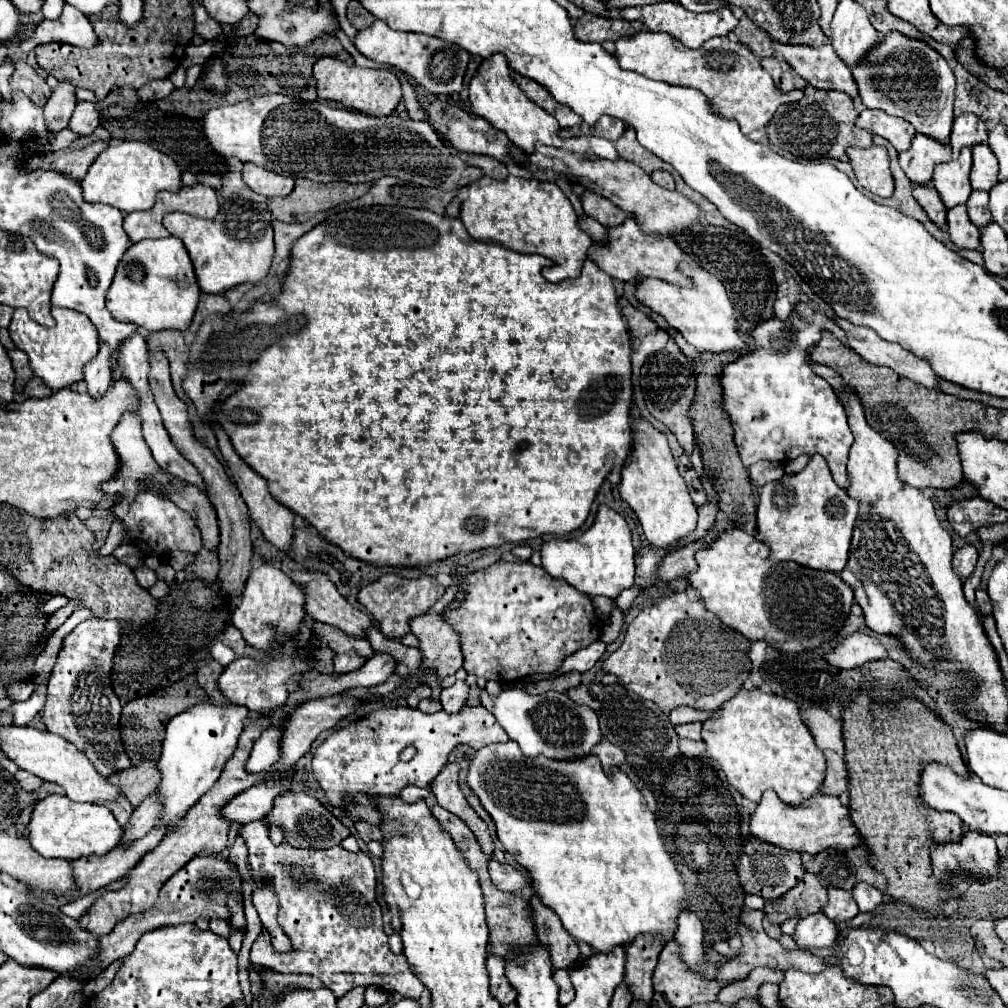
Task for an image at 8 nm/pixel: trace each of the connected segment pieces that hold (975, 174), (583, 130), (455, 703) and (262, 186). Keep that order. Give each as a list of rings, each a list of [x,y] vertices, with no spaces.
[[[978,144],[978,148],[972,148],[972,154],[974,164],[970,172],[970,184],[974,190],[990,192],[990,188],[998,182],[998,160],[986,144]]]
[[[602,116],[596,126],[576,126],[576,128],[564,128],[560,130],[562,138],[572,138],[572,136],[582,136],[582,134],[590,134],[590,136],[602,136],[608,140],[618,140],[618,136],[622,136],[622,132],[626,130],[622,120],[616,120],[612,116]]]
[[[458,680],[454,686],[444,688],[440,694],[440,702],[442,702],[442,710],[448,714],[456,714],[462,710],[464,702],[468,696],[468,684],[464,680]]]
[[[252,162],[244,164],[244,182],[256,192],[256,194],[262,194],[262,196],[268,196],[268,198],[274,198],[274,196],[288,196],[292,190],[294,190],[294,180],[288,178],[288,176],[280,176],[280,174],[274,174],[266,168],[260,168]]]

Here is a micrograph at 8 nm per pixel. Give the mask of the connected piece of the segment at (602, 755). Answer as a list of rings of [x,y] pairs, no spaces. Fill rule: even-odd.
[[[602,738],[602,742],[594,746],[592,754],[596,754],[600,758],[600,762],[608,774],[610,774],[612,766],[620,766],[624,762],[624,752],[618,746],[610,744],[606,738]]]

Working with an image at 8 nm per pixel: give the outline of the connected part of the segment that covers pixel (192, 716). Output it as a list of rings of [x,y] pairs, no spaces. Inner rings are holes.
[[[196,704],[188,712],[182,712],[168,722],[162,756],[158,760],[160,784],[156,796],[160,798],[162,814],[156,826],[164,826],[168,832],[174,832],[182,826],[188,810],[210,790],[210,786],[218,780],[226,760],[236,750],[246,716],[248,710],[244,706]]]

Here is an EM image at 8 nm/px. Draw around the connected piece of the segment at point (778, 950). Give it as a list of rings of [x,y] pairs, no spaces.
[[[742,906],[742,912],[740,912],[740,920],[738,920],[738,932],[740,932],[740,938],[742,938],[742,950],[740,954],[728,962],[726,966],[722,966],[722,970],[718,972],[718,980],[722,982],[734,982],[734,980],[742,980],[746,978],[756,966],[770,966],[770,968],[780,968],[780,970],[788,970],[788,968],[798,968],[798,970],[804,970],[804,972],[822,972],[828,964],[824,958],[818,958],[810,952],[802,952],[802,950],[792,950],[792,952],[786,952],[782,948],[782,944],[778,940],[772,940],[764,928],[762,928],[762,920],[764,920],[764,910],[752,910],[752,908],[746,908]]]

